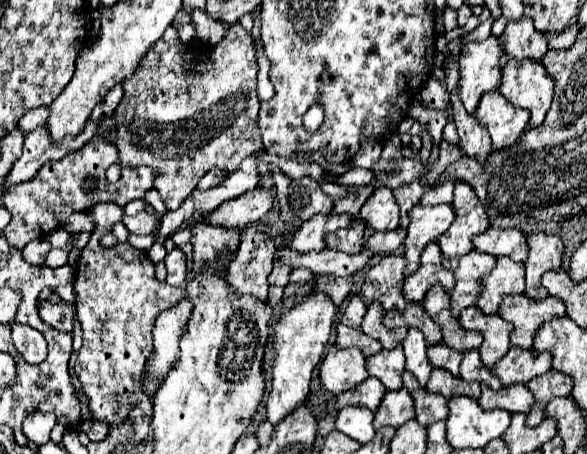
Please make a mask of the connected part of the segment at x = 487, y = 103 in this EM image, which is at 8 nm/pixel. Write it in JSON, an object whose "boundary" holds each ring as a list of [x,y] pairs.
{"boundary":[[[497,90],[483,94],[475,116],[487,126],[493,150],[513,146],[525,132],[525,128],[529,128],[529,112],[525,108],[515,108],[513,104],[507,104],[507,100],[503,100]]]}

